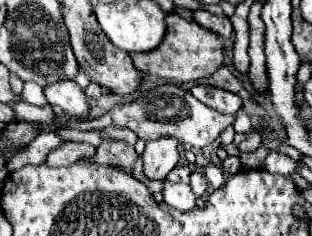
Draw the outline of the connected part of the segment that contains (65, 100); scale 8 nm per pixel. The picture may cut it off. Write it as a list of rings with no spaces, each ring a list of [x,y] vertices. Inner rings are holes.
[[[63,79],[63,81],[51,83],[43,89],[43,93],[51,105],[61,105],[61,109],[69,115],[85,117],[89,113],[87,97],[85,97],[83,89],[79,87],[79,83],[73,79]]]

